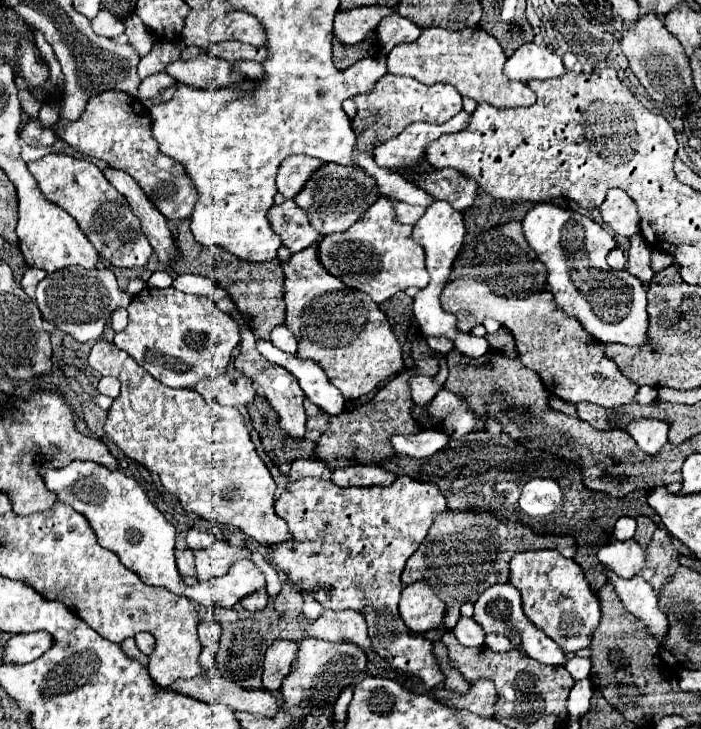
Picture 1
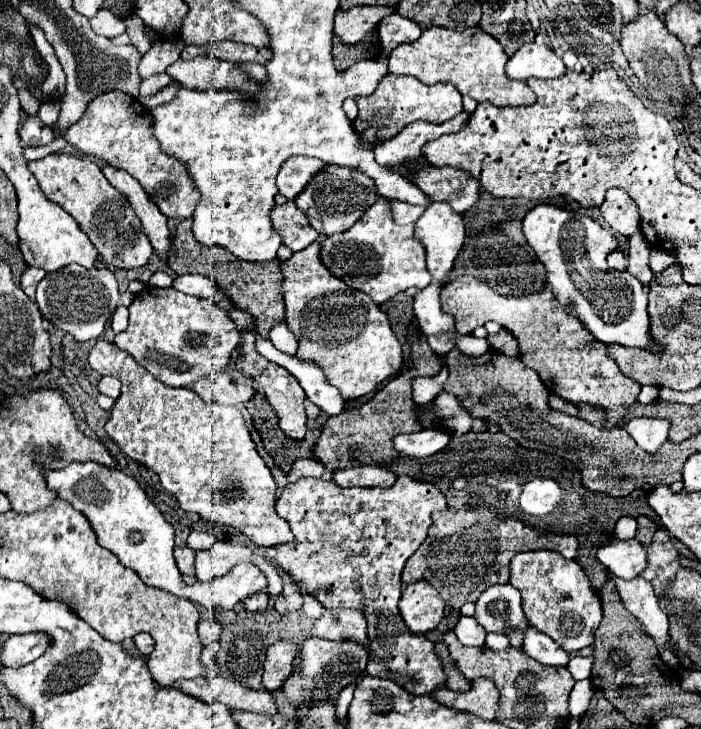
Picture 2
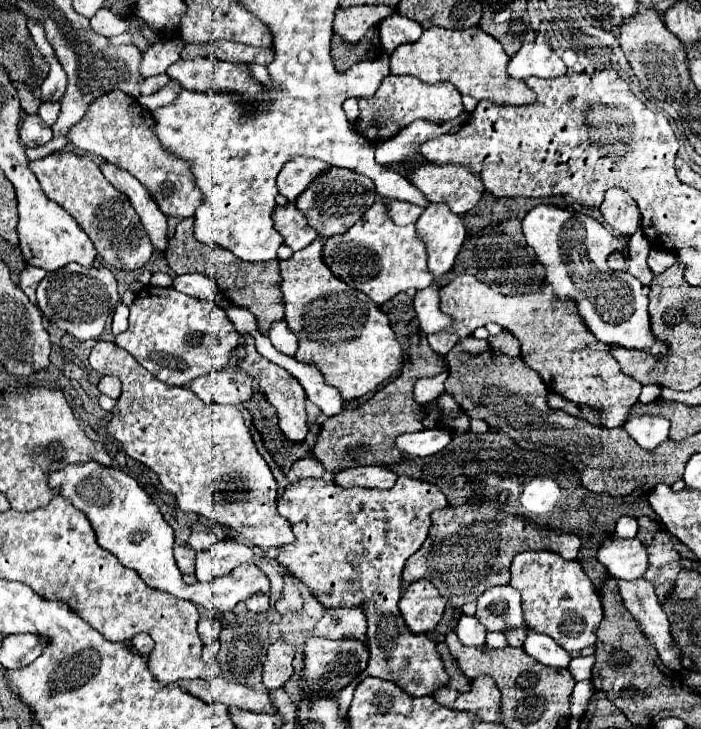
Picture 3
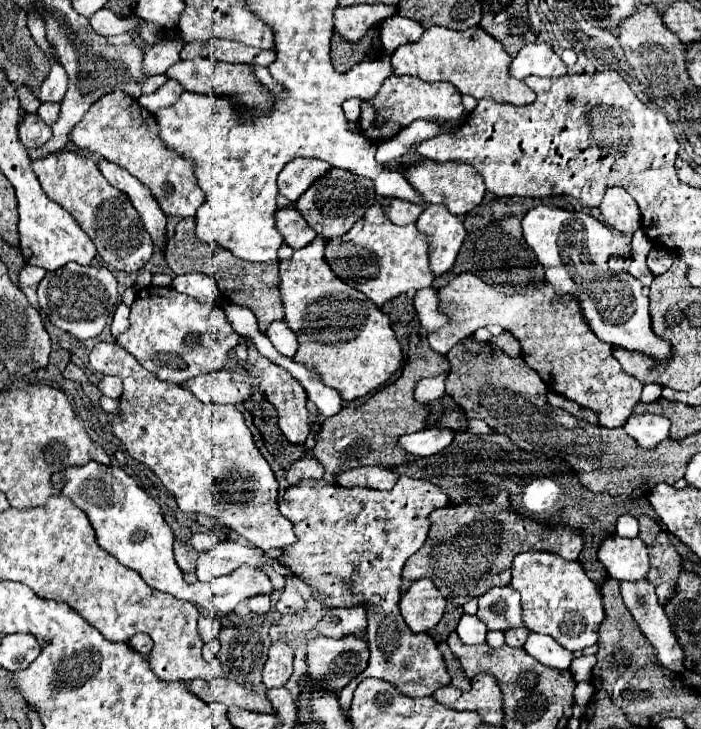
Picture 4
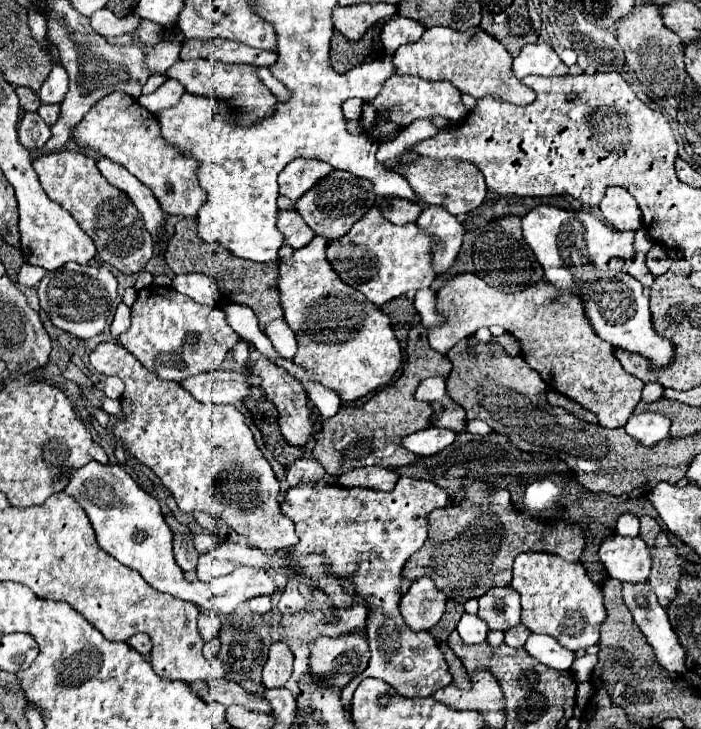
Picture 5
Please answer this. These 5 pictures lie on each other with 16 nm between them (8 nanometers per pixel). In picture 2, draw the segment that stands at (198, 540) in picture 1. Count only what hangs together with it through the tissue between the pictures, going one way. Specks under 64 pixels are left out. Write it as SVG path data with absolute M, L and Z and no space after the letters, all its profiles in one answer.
M192 530L192 532L188 534L188 546L190 546L192 550L204 550L204 548L210 548L214 542L216 542L216 538L214 538L214 534L210 534L210 532L198 532L198 530Z

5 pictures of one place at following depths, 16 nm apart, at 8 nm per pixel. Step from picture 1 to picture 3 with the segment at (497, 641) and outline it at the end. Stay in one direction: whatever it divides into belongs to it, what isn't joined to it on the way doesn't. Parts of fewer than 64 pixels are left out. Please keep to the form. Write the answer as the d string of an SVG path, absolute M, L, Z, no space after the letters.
M490 632L490 634L486 636L486 646L488 646L488 648L494 648L494 650L506 648L506 646L508 646L508 640L506 640L506 636L504 636L502 632Z

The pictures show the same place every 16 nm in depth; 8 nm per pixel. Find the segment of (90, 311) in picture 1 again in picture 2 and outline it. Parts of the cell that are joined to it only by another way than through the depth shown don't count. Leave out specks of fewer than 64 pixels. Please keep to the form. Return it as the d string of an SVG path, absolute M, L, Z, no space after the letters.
M70 264L58 272L46 274L46 278L36 288L36 304L42 316L48 322L54 322L66 334L74 336L78 342L96 340L104 332L104 326L110 320L112 312L118 306L128 307L134 296L128 291L120 293L112 270L108 268L86 270L80 268L78 264Z

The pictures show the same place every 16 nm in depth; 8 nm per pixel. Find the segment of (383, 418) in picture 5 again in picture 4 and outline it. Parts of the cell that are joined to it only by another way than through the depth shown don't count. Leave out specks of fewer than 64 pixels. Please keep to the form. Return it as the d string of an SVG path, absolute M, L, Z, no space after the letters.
M416 328L410 334L410 348L408 348L408 366L404 366L400 378L386 384L382 390L378 390L366 404L360 408L344 406L336 416L326 418L322 422L320 432L316 434L316 446L312 448L312 456L326 468L330 474L340 474L342 470L350 470L356 466L396 466L404 464L408 460L414 460L406 452L400 452L396 448L396 440L402 434L410 434L424 428L424 420L428 416L428 406L414 400L414 384L420 378L436 376L442 372L448 372L450 364L444 356L438 352L432 352L426 332L422 328Z

